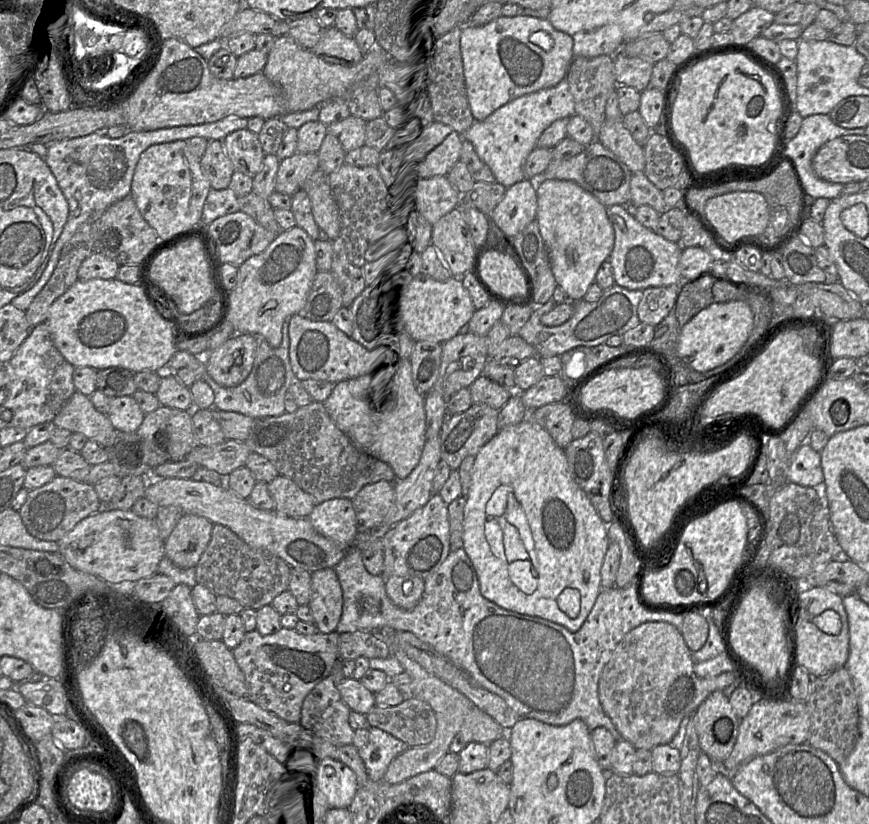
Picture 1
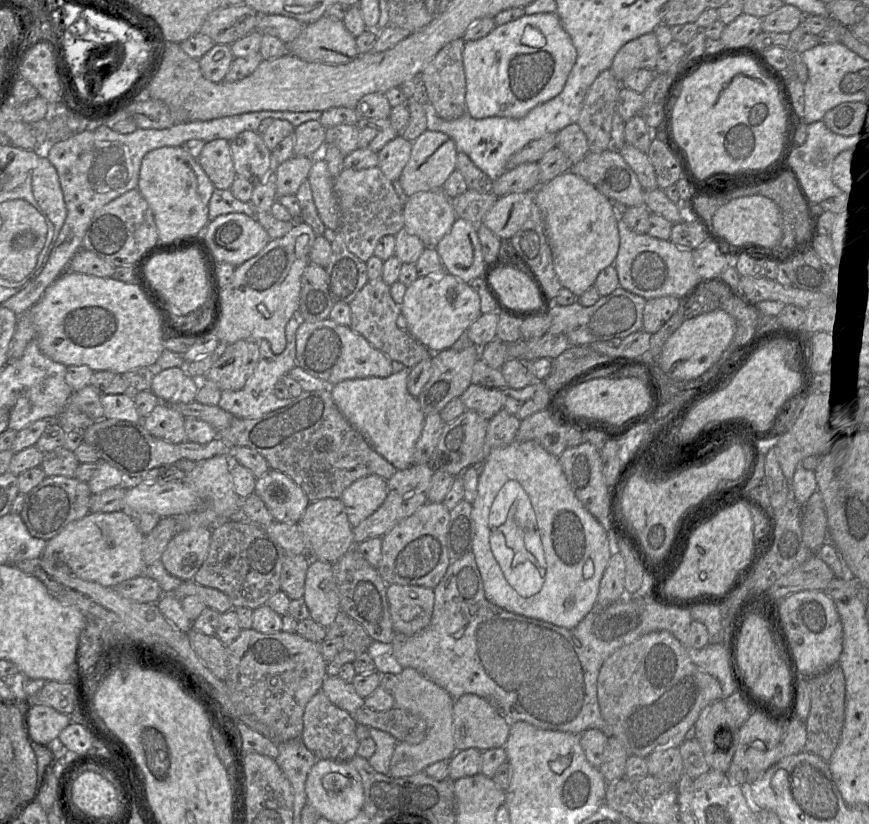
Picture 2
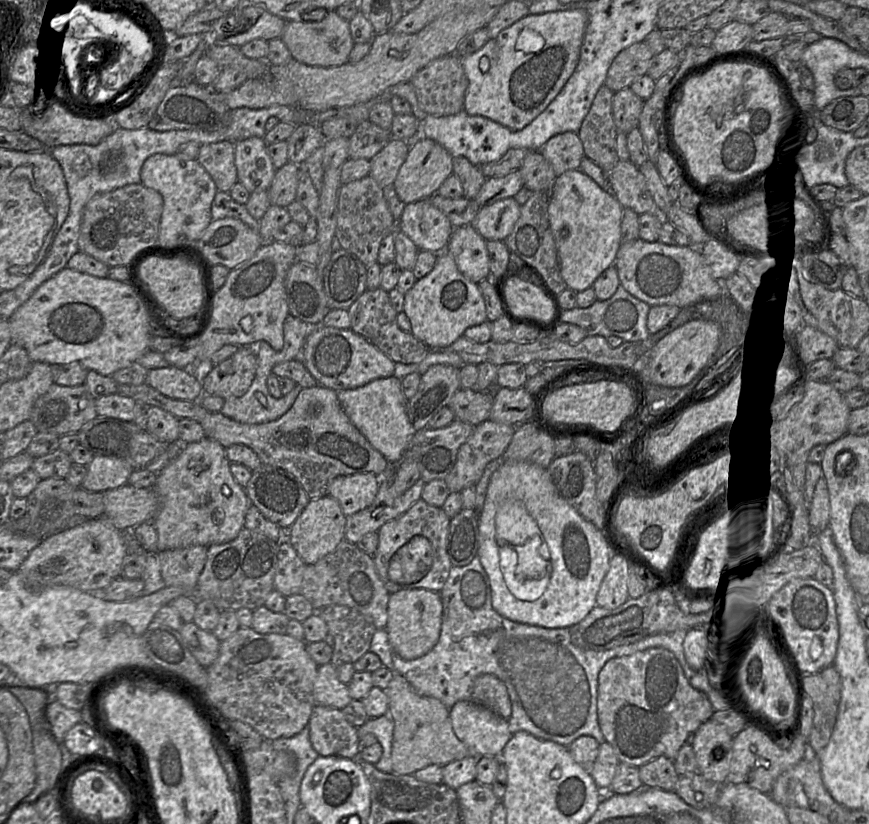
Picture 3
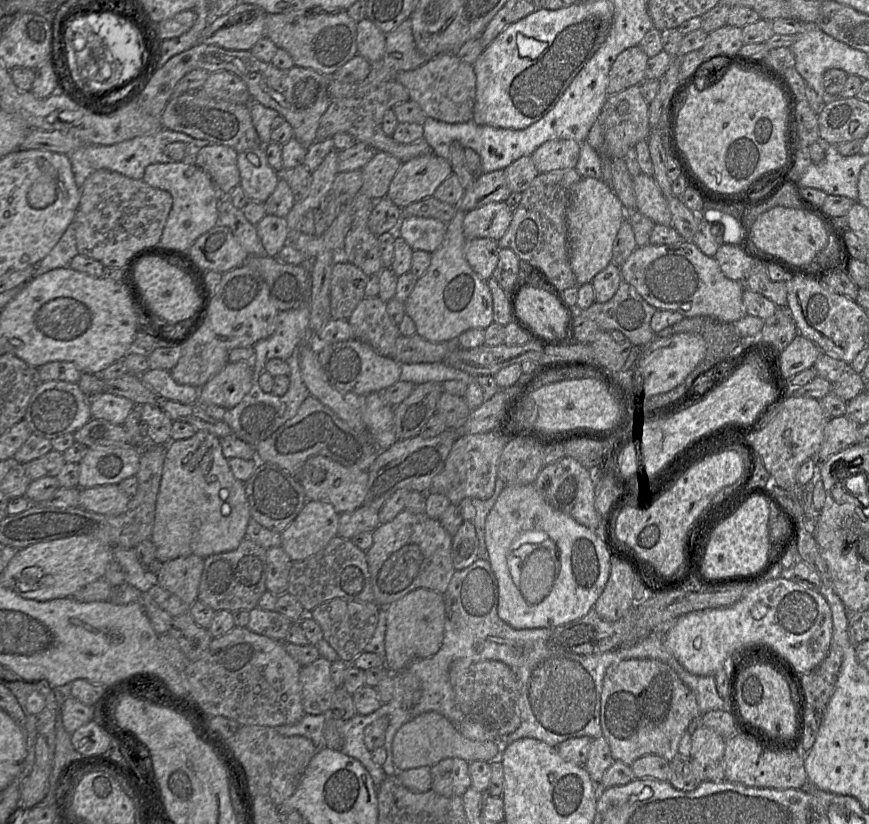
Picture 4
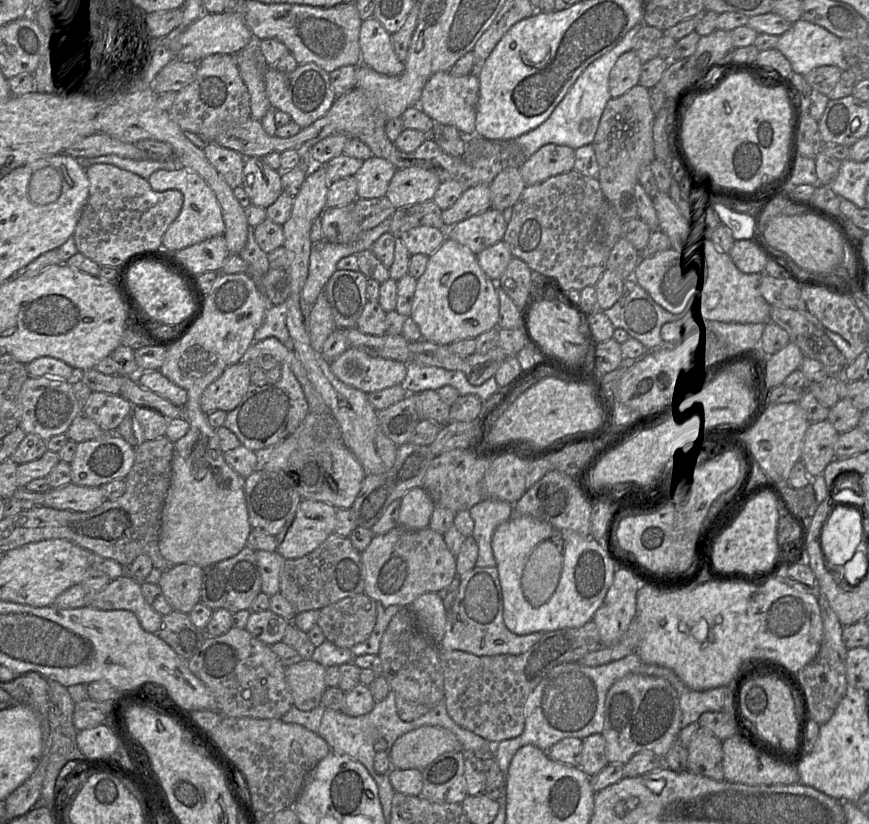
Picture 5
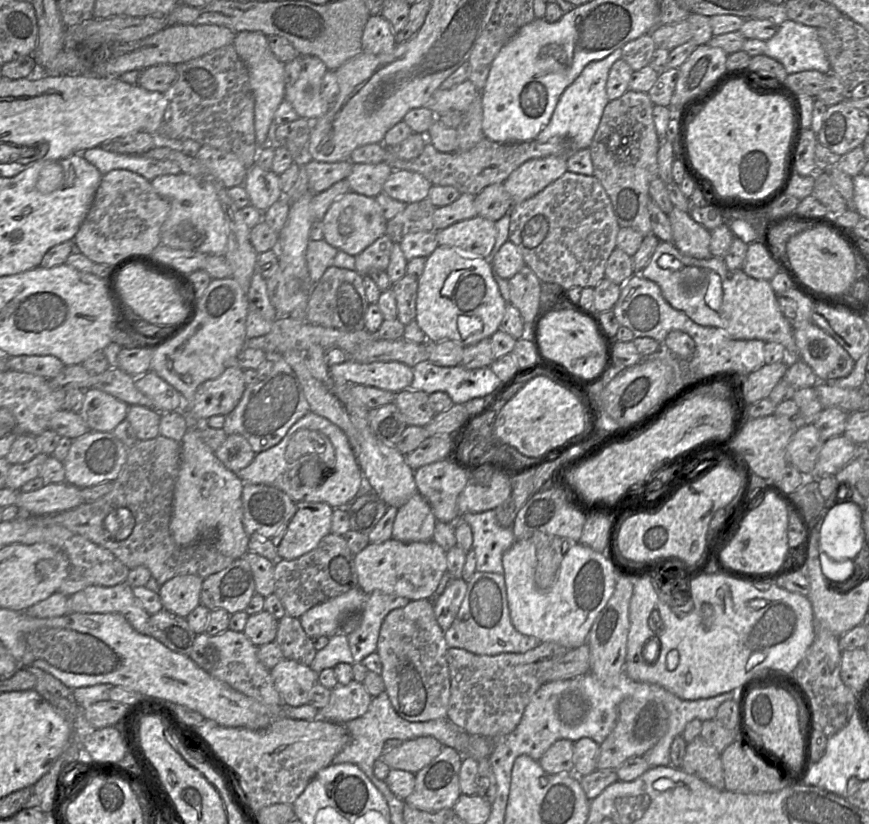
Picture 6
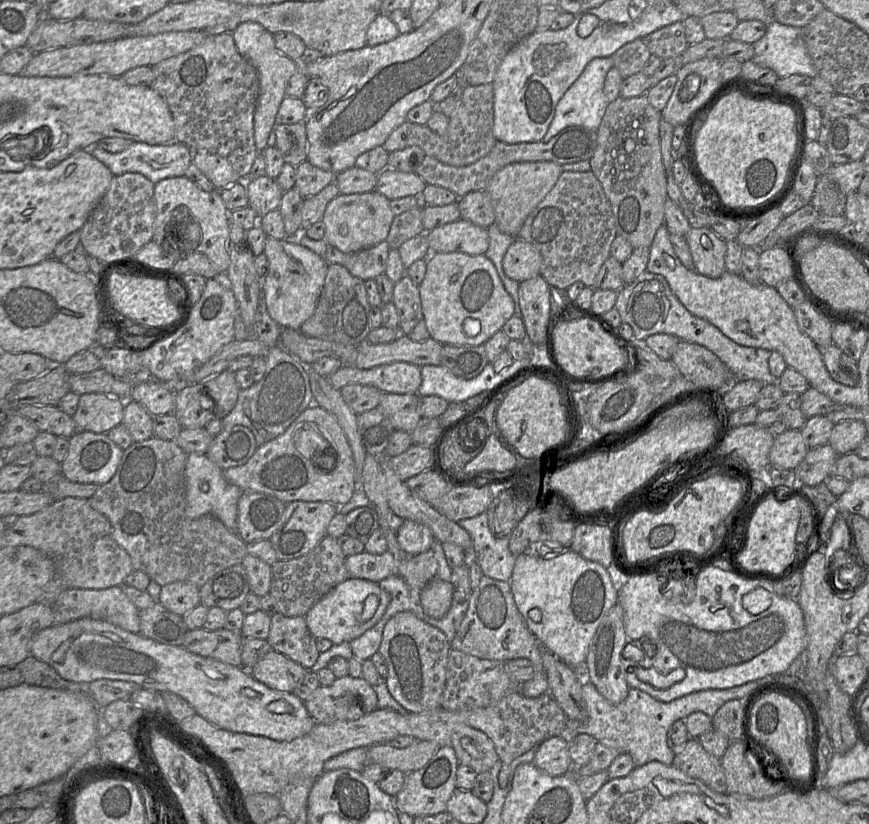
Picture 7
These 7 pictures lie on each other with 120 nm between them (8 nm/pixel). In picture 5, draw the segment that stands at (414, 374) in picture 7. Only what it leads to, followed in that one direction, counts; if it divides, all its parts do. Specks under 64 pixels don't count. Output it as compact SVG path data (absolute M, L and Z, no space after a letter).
M351 347L330 362L330 369L341 382L366 394L401 385L407 373L405 363L371 357L361 350Z

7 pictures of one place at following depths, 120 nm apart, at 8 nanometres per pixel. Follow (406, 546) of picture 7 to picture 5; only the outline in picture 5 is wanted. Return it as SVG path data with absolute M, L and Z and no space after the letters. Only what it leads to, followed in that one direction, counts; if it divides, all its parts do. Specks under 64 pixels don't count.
M422 487L408 491L401 499L398 525L410 530L429 527L435 504Z

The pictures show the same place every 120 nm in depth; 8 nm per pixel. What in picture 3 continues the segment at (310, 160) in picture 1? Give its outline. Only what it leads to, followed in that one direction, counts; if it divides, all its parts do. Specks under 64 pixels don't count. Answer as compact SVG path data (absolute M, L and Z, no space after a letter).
M287 162L276 170L274 179L268 189L271 205L286 208L296 200L300 166Z

